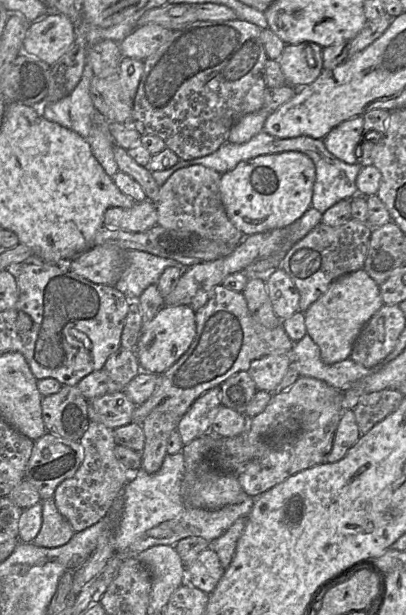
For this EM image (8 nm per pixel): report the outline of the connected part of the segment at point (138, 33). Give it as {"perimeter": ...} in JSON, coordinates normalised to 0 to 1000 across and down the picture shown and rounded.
{"perimeter":[[[382,37],[335,44],[293,70],[300,91],[355,99],[419,62],[426,50]]]}

